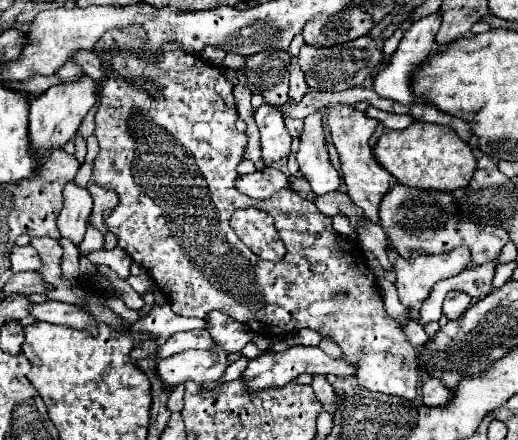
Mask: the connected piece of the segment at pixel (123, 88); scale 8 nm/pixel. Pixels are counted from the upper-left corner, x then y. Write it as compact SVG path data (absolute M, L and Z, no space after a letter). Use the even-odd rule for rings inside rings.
M109 31L97 49L99 57L109 67L109 77L101 85L103 99L99 101L95 115L95 137L99 139L101 151L95 157L93 181L119 193L119 205L105 221L109 231L119 237L119 247L147 269L155 285L165 293L173 313L205 319L217 309L233 321L249 325L251 331L271 337L283 337L309 327L341 347L345 361L355 367L355 377L361 387L373 393L415 399L419 383L415 347L387 315L377 279L367 267L359 243L341 239L331 227L331 217L319 213L313 201L299 197L289 187L283 187L263 201L241 195L235 189L235 179L237 166L245 159L247 135L235 129L237 109L231 83L217 67L205 63L197 55L185 55L185 51L165 51L165 59L153 67L153 63L145 63L139 57L139 37L141 31L133 31L133 35L129 35L129 31ZM133 75L157 79L161 95L149 99L145 91L129 87L125 79L133 79ZM241 207L263 209L275 219L279 237L287 247L287 255L281 261L263 261L237 239L229 219L233 211Z

